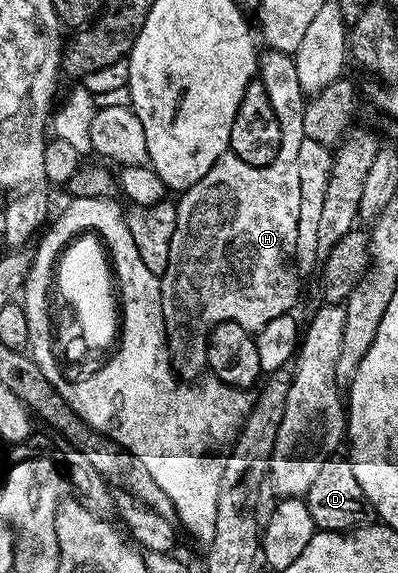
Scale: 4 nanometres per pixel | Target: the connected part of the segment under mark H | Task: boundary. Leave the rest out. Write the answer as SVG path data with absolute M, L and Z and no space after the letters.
M268 51L265 57L261 56L258 61L258 79L265 85L265 91L270 97L270 105L277 115L278 123L281 125L281 143L278 147L277 157L268 166L258 167L251 166L236 157L235 153L229 151L218 158L214 163L214 167L210 167L210 171L206 171L206 175L202 175L202 179L198 179L198 183L194 183L190 188L183 190L179 194L180 201L177 200L175 202L177 225L174 227L174 235L170 239L168 265L165 267L164 272L159 274L159 279L160 294L162 295L162 315L166 323L166 335L168 336L168 356L172 362L173 369L184 379L196 379L205 372L208 364L208 334L218 323L233 321L244 329L258 331L262 327L266 327L266 323L270 323L270 319L278 319L291 314L293 312L292 308L296 305L296 300L300 297L299 279L301 280L301 278L292 264L296 255L296 240L298 239L298 211L302 203L302 187L298 187L298 151L301 149L305 138L302 115L306 104L306 94L302 91L302 85L298 83L296 62L287 53Z

